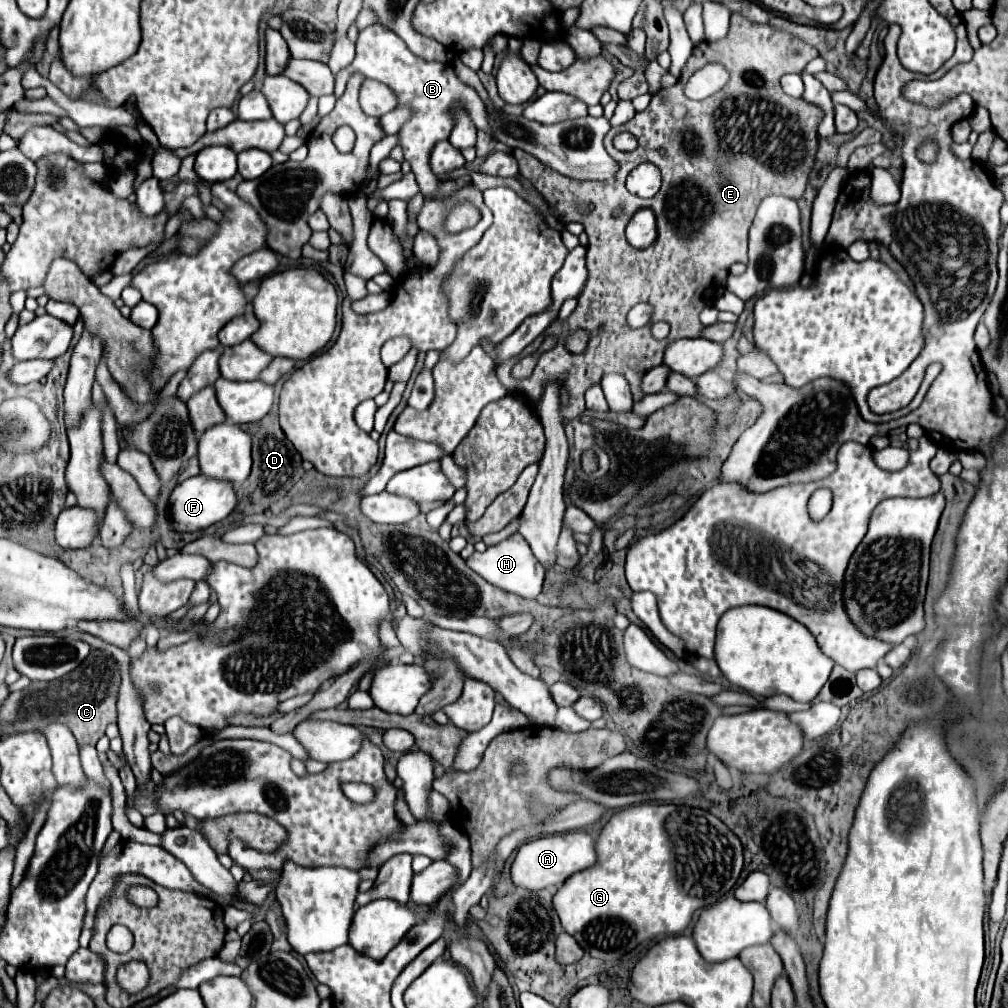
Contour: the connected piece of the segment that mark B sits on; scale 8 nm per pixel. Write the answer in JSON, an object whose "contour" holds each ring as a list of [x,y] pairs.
{"contour":[[[379,24],[367,26],[359,32],[355,60],[347,68],[343,68],[341,74],[335,76],[335,96],[337,98],[343,94],[349,74],[353,74],[353,72],[363,72],[367,78],[387,84],[397,94],[401,106],[405,104],[415,110],[413,118],[399,130],[399,138],[401,138],[401,148],[403,148],[405,160],[411,164],[411,170],[417,176],[417,184],[419,184],[425,200],[435,196],[437,184],[439,184],[439,180],[435,178],[435,174],[431,172],[431,166],[429,166],[431,146],[435,146],[435,142],[449,138],[451,128],[453,128],[449,108],[453,104],[457,104],[457,102],[465,104],[477,130],[483,130],[487,136],[491,136],[491,130],[487,130],[487,112],[485,112],[483,100],[477,96],[477,92],[473,88],[463,84],[455,76],[453,66],[441,64],[441,62],[427,62],[427,60],[421,60],[419,56],[413,56],[413,52],[407,48],[407,44],[397,34],[391,30],[385,30]]]}

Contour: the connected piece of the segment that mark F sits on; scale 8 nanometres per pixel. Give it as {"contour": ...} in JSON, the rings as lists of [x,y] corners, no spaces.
{"contour":[[[203,474],[187,478],[185,482],[177,484],[169,496],[169,506],[171,506],[171,528],[177,532],[195,532],[195,530],[205,530],[223,518],[231,514],[235,508],[237,498],[235,498],[235,488],[229,482],[205,478]]]}

